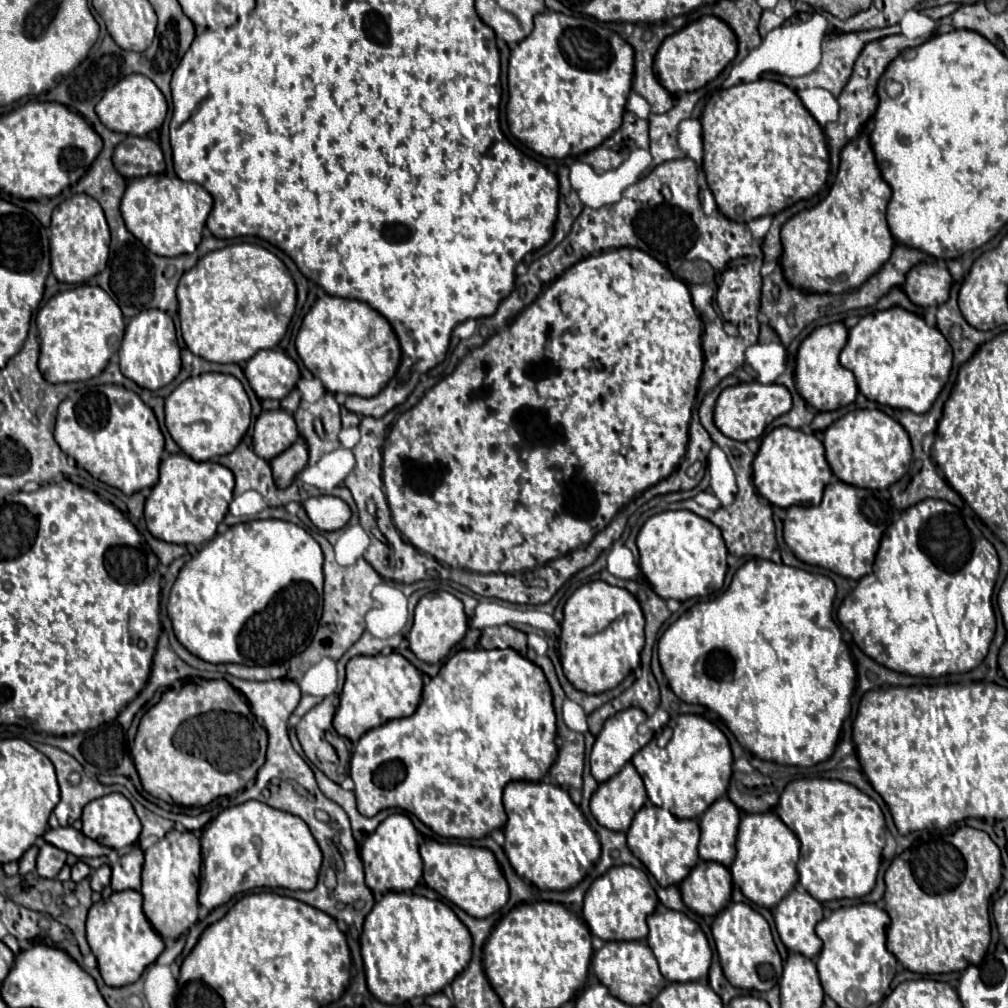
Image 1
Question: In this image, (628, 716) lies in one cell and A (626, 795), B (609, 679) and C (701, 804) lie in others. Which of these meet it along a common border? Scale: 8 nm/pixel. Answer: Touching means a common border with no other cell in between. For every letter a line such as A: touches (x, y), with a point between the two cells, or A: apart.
A: touches (615, 774)
B: apart
C: touches (641, 748)

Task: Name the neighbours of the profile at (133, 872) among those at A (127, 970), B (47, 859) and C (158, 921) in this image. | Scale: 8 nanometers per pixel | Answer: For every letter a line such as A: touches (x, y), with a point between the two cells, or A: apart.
A: touches (126, 890)
B: apart
C: touches (141, 871)

